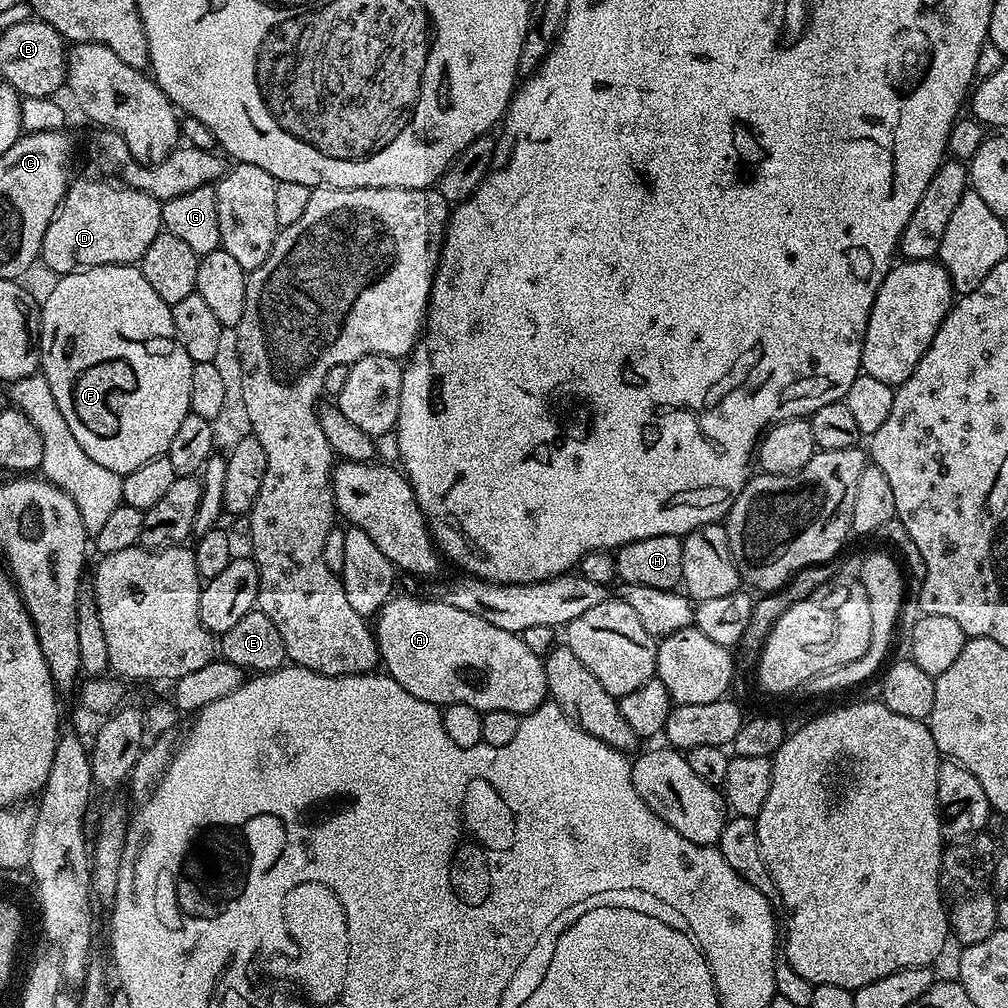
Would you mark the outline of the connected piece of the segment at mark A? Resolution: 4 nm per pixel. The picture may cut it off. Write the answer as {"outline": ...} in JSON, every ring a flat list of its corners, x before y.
{"outline":[[393,595,391,599,388,599,382,605,374,617,374,635,376,637,376,644,380,648,383,671,387,675,392,676,394,682,398,682,398,686,402,686,402,690,406,690,409,696,418,698,423,703,435,704,437,706,465,704,466,706,474,706,482,714,490,710,510,710,517,714,527,714,549,699,543,659,536,656,534,650,530,650,530,646,526,646,523,635,516,635,511,633,510,630,502,630,497,628,497,626,492,626,490,622,486,622,485,619,478,617,476,614,465,610,458,610,457,607,447,605,446,602,440,599,419,600,416,596]]}

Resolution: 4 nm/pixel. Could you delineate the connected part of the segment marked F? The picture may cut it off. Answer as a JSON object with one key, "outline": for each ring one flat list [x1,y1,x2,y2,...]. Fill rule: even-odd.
{"outline":[[107,264,106,266,94,266,82,268,74,272,65,272,60,280,48,292,44,305,38,308,38,343,40,346,39,371,50,382,50,390,54,394,54,402,58,410,62,410,62,418,66,418,66,426,70,426,70,434,78,441,78,446,98,462,106,470,114,470,121,474,130,470,138,470,142,462,150,462,155,456,163,456,168,451,170,441,178,430,182,418,186,418,192,411,190,406,190,374,192,373,192,359,190,354,182,346,182,342,176,336,174,330,174,318,172,317,172,305,167,304,146,282,146,278,140,273,139,267,130,264]]}

